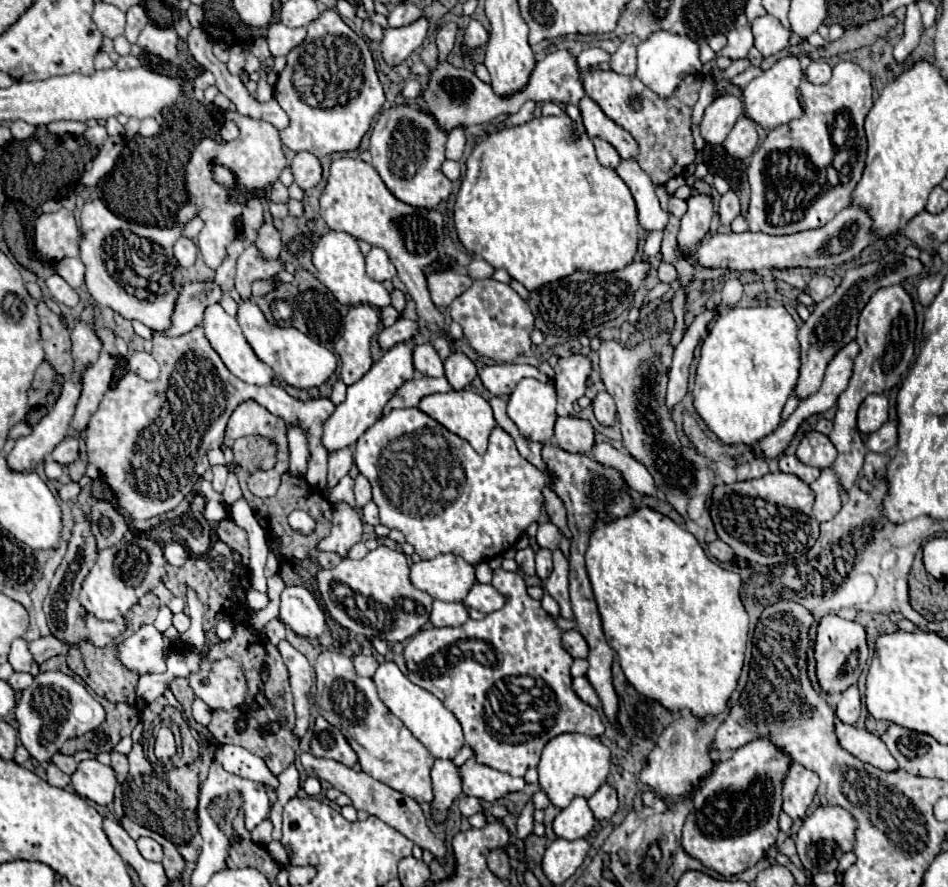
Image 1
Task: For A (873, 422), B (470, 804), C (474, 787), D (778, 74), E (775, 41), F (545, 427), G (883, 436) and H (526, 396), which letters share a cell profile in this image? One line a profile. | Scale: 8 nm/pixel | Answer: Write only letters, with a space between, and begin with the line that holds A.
A
B
C
D
E
F H
G

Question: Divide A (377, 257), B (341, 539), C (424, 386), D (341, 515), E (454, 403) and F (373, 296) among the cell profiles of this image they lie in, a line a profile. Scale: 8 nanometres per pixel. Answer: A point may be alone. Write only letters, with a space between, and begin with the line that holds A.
A
B D
C
E
F

